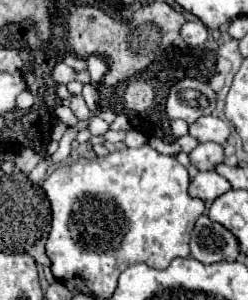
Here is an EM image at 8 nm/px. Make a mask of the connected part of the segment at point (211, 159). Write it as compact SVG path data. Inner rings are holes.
M203 142L197 144L191 152L189 152L189 160L197 170L215 170L217 164L221 164L225 158L223 154L223 146L213 144L213 142Z

